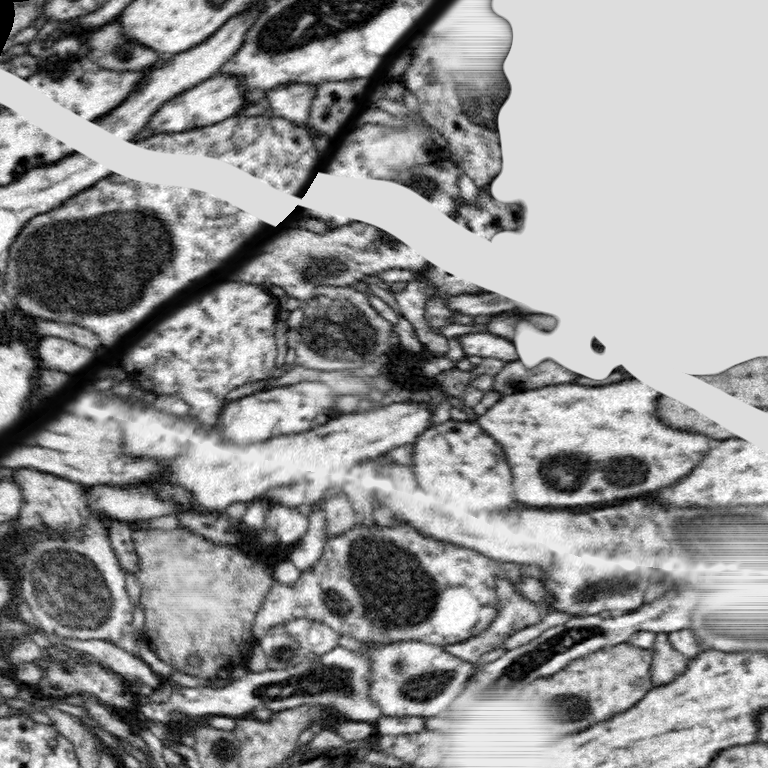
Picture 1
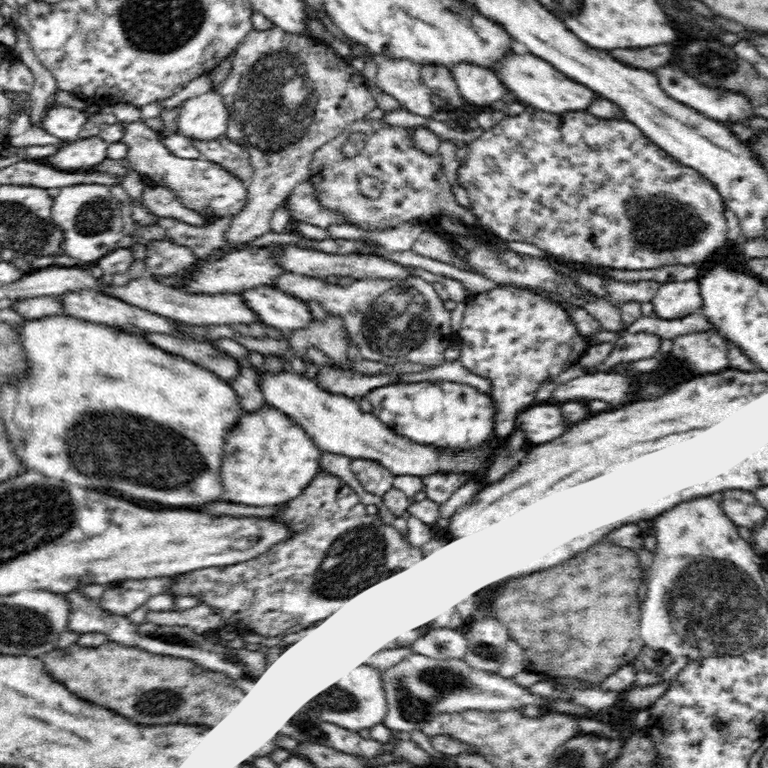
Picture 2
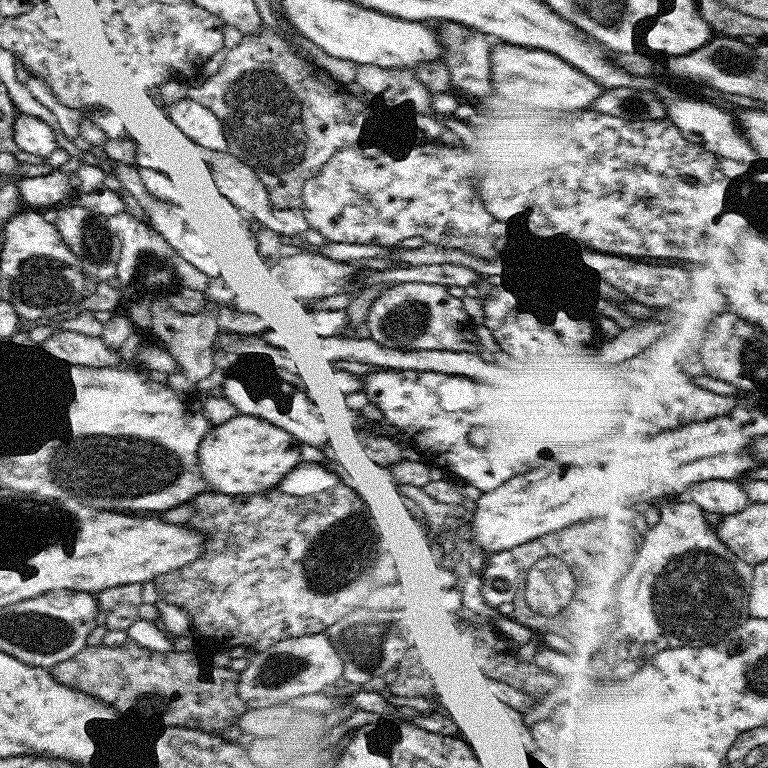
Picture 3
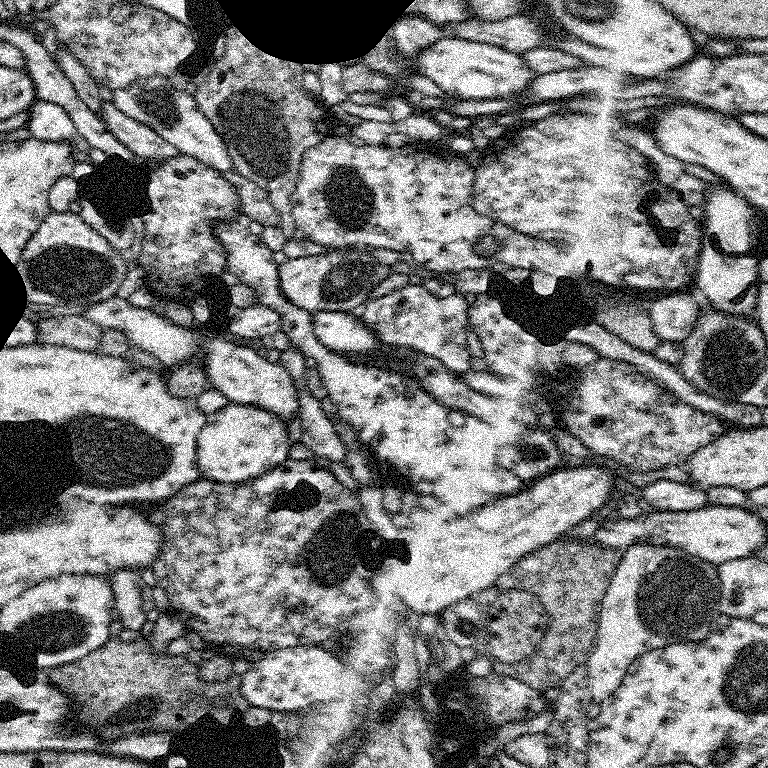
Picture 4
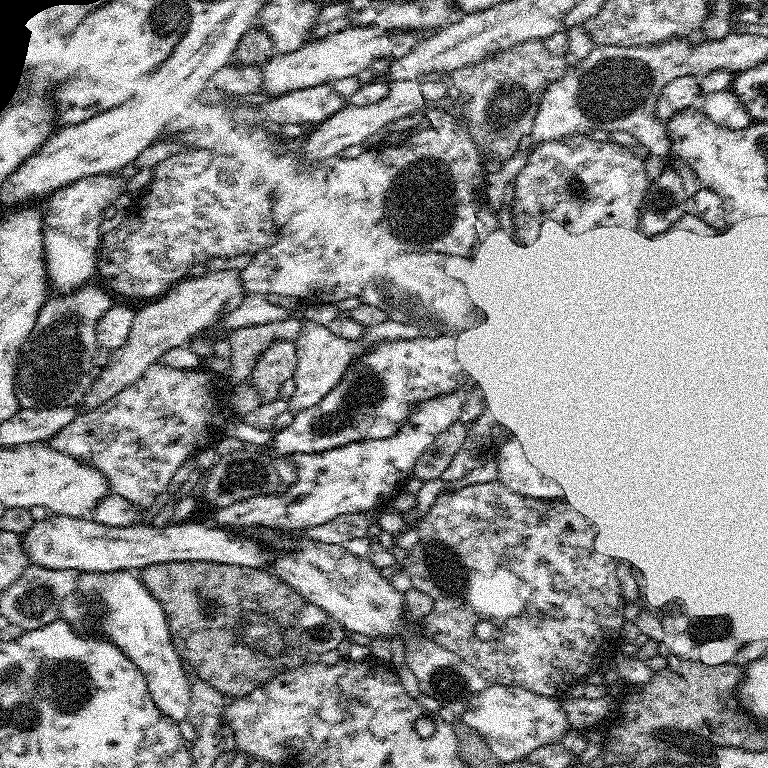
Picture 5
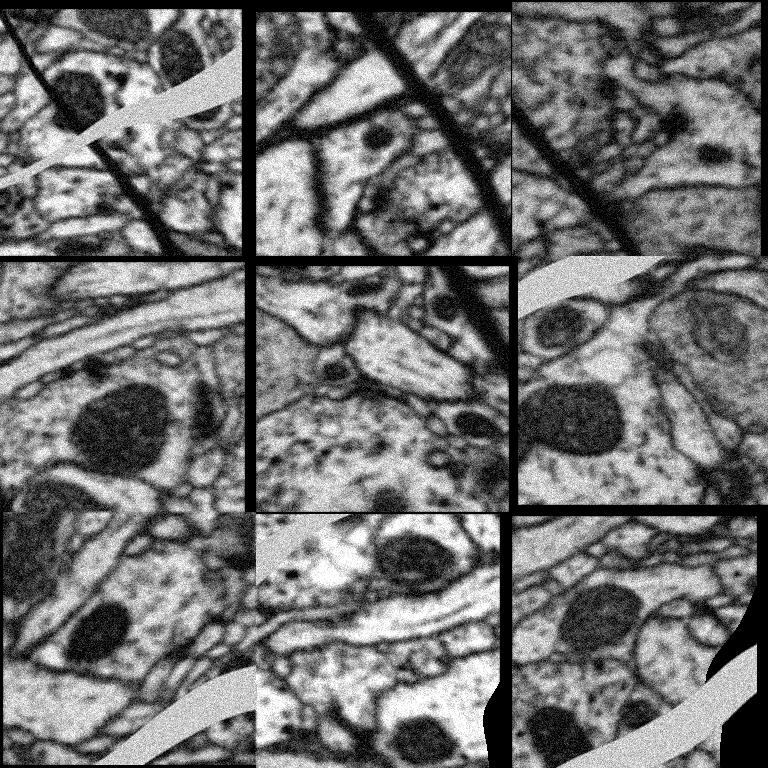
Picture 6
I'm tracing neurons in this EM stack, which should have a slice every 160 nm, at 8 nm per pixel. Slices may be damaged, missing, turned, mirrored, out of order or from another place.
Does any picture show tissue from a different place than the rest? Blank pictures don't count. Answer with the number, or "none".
none

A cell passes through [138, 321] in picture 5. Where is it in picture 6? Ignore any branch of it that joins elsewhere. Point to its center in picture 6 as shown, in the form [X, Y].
[525, 552]

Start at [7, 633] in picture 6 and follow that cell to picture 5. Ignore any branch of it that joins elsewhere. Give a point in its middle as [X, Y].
[31, 425]

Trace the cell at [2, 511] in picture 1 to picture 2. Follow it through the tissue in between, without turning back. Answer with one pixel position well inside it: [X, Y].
[741, 507]

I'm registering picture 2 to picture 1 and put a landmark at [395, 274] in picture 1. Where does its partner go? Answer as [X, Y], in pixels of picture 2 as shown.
[350, 240]

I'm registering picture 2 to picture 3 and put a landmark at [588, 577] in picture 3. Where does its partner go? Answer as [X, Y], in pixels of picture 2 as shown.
[579, 621]

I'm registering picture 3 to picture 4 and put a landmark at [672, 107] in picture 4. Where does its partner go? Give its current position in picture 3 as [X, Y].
[694, 89]

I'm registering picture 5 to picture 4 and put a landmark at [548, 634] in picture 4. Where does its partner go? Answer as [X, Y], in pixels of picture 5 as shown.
[226, 641]

